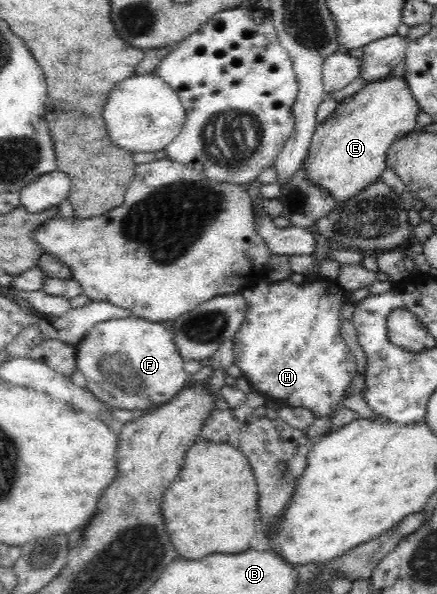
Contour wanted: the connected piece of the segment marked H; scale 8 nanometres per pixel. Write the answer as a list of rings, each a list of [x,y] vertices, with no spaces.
[[[263,277],[257,283],[244,288],[240,295],[248,305],[244,321],[232,340],[234,364],[252,386],[252,390],[265,396],[265,401],[280,403],[291,408],[308,408],[314,418],[332,416],[343,404],[351,380],[357,376],[355,356],[341,337],[341,306],[349,302],[347,291],[337,280],[319,278],[301,284],[290,280],[269,282]]]

